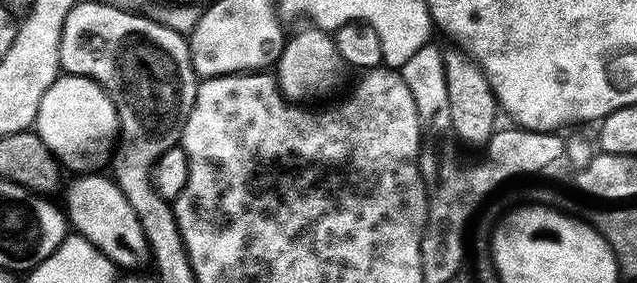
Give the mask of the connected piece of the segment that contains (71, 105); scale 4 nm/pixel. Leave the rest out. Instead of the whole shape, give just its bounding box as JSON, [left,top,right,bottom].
[35,75,119,171]

